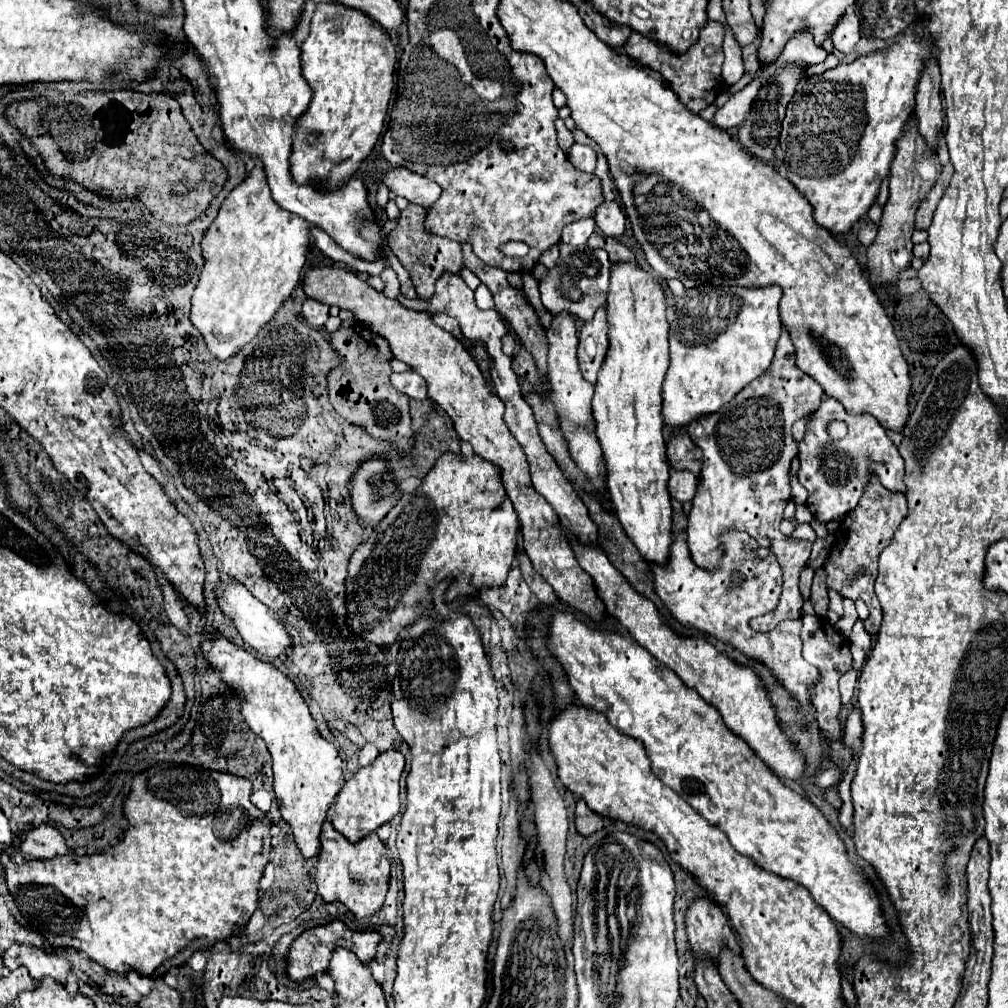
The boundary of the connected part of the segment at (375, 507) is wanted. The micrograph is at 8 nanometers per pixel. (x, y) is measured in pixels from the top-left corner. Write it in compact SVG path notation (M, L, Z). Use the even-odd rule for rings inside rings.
M382 458L364 462L360 472L352 476L350 486L354 512L364 520L364 524L376 524L376 520L382 520L396 502L396 486L390 482L390 474L386 474Z

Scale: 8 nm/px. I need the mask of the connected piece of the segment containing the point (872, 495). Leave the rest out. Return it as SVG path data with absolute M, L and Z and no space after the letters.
M872 474L868 478L868 484L864 488L864 494L858 502L858 506L846 514L844 524L840 528L840 540L832 546L828 560L824 564L828 574L828 588L836 590L842 598L862 598L870 610L868 620L864 622L864 628L868 634L876 634L882 622L882 610L878 596L874 592L874 580L878 576L878 554L890 544L894 532L898 530L900 522L908 514L906 500L902 492L886 490L880 480Z

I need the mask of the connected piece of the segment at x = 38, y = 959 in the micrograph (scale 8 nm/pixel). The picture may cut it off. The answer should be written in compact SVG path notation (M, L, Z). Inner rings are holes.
M18 943L6 950L3 962L10 971L23 965L28 968L28 972L34 980L50 976L60 984L66 982L66 974L70 970L70 962L66 958L50 956L36 946Z

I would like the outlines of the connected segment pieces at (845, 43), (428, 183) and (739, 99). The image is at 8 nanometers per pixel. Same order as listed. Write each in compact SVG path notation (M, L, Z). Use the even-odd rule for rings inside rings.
M850 6L846 14L838 20L832 32L832 40L834 48L844 54L850 54L852 46L860 40L860 18L856 14L856 6Z
M404 166L386 172L384 174L384 184L396 196L402 196L408 202L418 204L418 206L422 206L426 210L442 194L442 188L436 182L432 182L432 180L428 180L428 178L424 178L424 176L420 176L420 174L412 172L412 170L408 170L408 168L404 168Z
M758 70L758 72L756 72L756 76L754 76L754 80L752 80L748 86L744 86L744 88L742 88L742 90L738 90L738 92L734 92L734 94L730 96L730 100L728 100L722 108L718 108L718 110L716 110L714 120L712 120L712 124L714 124L714 126L718 126L718 128L726 130L726 128L740 126L740 124L744 122L746 112L748 112L748 108L750 108L752 100L756 98L756 94L758 94L762 74L764 74L764 72L762 72L762 70Z

